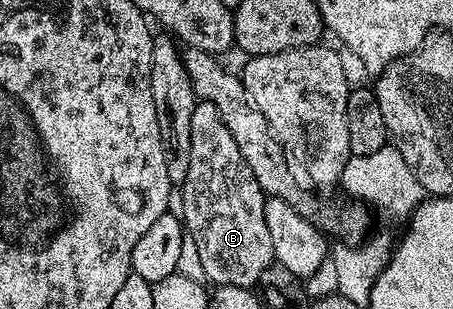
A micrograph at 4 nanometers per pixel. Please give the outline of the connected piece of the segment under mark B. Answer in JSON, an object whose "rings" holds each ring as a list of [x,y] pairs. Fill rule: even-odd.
{"rings":[[[197,101],[193,108],[191,119],[191,131],[189,139],[192,143],[192,148],[189,149],[188,172],[185,173],[185,180],[181,183],[180,190],[182,190],[182,210],[180,209],[180,216],[183,220],[183,227],[185,228],[187,237],[189,238],[191,247],[194,246],[196,258],[203,274],[213,283],[214,286],[232,286],[232,287],[255,287],[262,279],[264,272],[270,265],[273,265],[274,252],[272,246],[272,238],[268,230],[267,220],[264,217],[264,208],[266,207],[267,195],[265,195],[260,188],[259,181],[252,173],[252,168],[249,167],[248,162],[243,160],[243,154],[240,152],[239,145],[236,144],[235,137],[228,131],[227,125],[224,124],[223,118],[220,116],[216,106],[210,101]]]}

